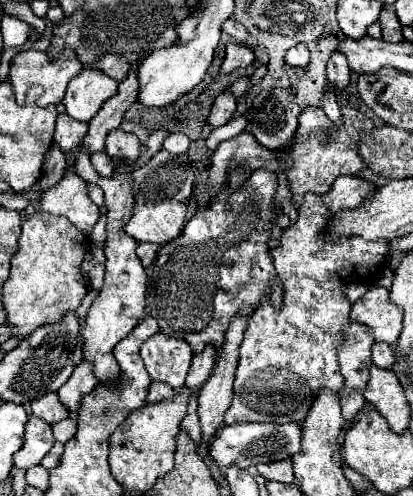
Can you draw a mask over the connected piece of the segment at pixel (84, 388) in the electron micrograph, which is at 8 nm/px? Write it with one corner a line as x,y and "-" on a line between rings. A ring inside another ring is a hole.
82,361
72,377
58,389
58,397
64,403
64,407
68,409
68,413
78,415
80,405
82,405
82,397
86,397
88,393
92,393
92,389
96,387
96,377
92,377
92,367
88,365
88,361

